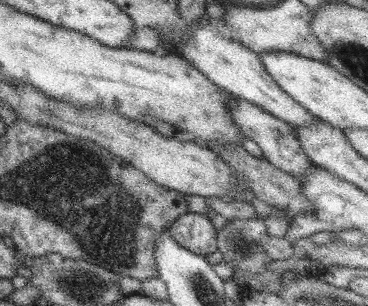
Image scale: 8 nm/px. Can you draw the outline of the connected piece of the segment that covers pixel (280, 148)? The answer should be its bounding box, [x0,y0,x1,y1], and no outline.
[230,95,315,178]

